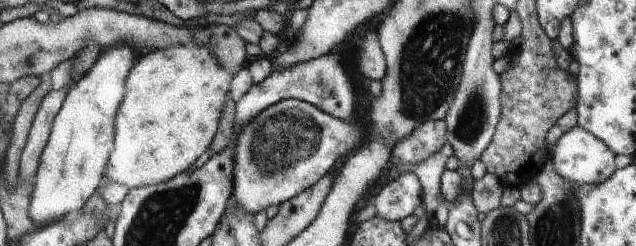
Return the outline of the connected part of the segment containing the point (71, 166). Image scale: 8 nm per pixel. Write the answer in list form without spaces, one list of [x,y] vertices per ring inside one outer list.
[[[118,44],[108,47],[89,71],[71,84],[54,117],[33,180],[30,215],[34,222],[46,226],[68,213],[82,211],[88,198],[98,189],[102,176],[106,175],[107,162],[115,149],[115,118],[120,103],[127,96],[127,78],[138,62],[131,48]]]

